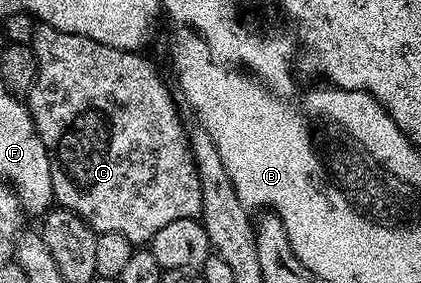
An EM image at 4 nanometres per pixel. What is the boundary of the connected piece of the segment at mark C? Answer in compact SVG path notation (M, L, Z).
M47 26L37 27L30 45L36 55L36 81L28 91L26 103L28 111L32 113L32 121L42 138L42 146L46 146L50 158L50 178L52 179L52 195L55 203L62 208L68 208L74 214L78 214L90 225L96 233L109 232L110 234L122 234L130 238L133 246L147 245L169 222L178 222L178 218L199 217L202 210L202 186L198 178L196 164L192 161L192 149L190 136L184 133L184 124L176 113L176 104L164 85L164 80L152 69L152 64L146 57L136 52L123 52L117 48L106 46L102 42L94 42L85 36L78 34L66 34L62 30L54 30Z

